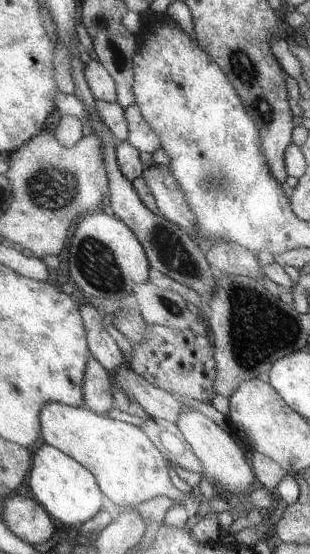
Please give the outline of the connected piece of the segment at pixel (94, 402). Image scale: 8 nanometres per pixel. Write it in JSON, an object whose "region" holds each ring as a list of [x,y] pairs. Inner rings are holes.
{"region":[[[89,359],[84,381],[84,405],[89,405],[97,414],[109,414],[115,407],[114,387],[109,372],[97,359]]]}

